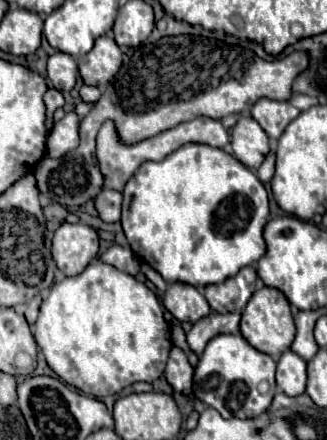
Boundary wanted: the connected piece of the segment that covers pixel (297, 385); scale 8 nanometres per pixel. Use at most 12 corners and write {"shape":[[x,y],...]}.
{"shape":[[293,351],[277,361],[277,385],[289,395],[305,393],[307,363]]}

